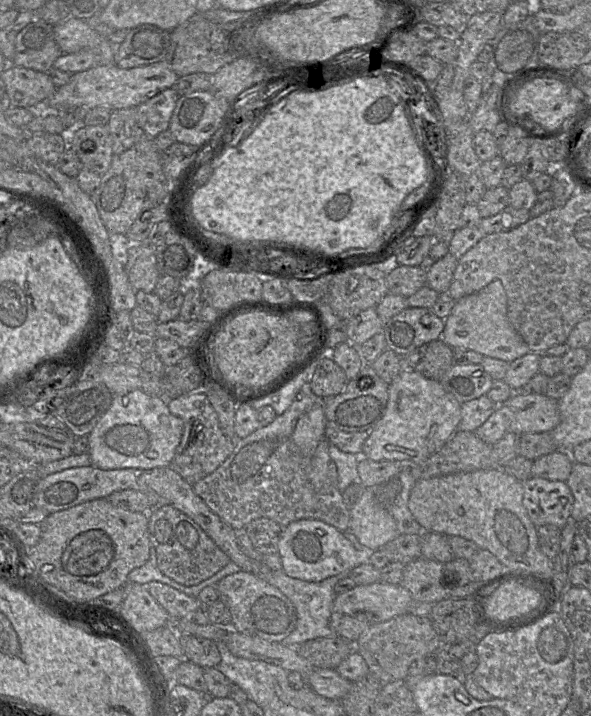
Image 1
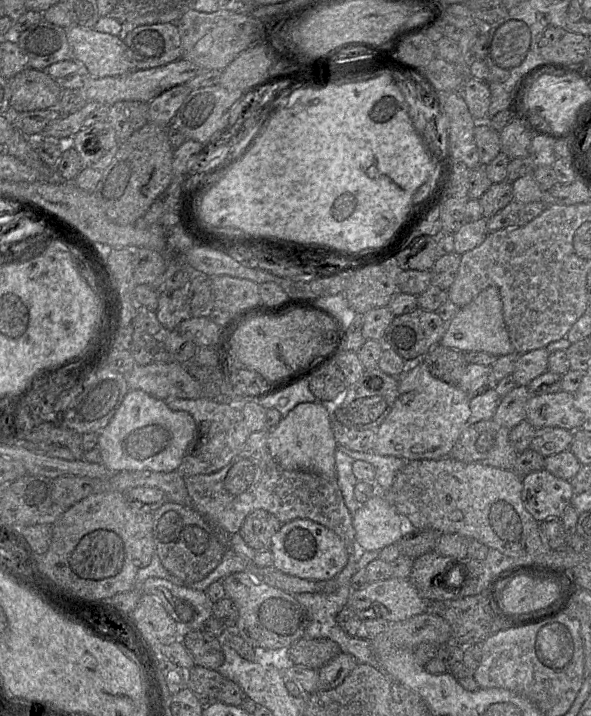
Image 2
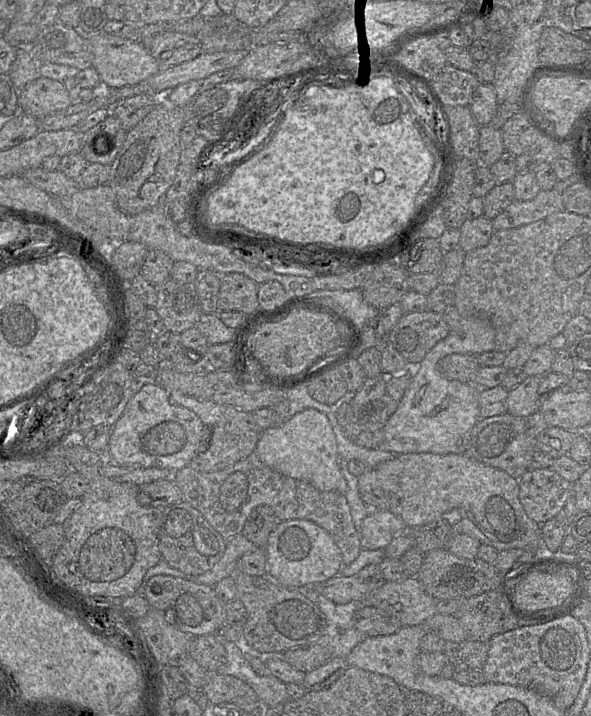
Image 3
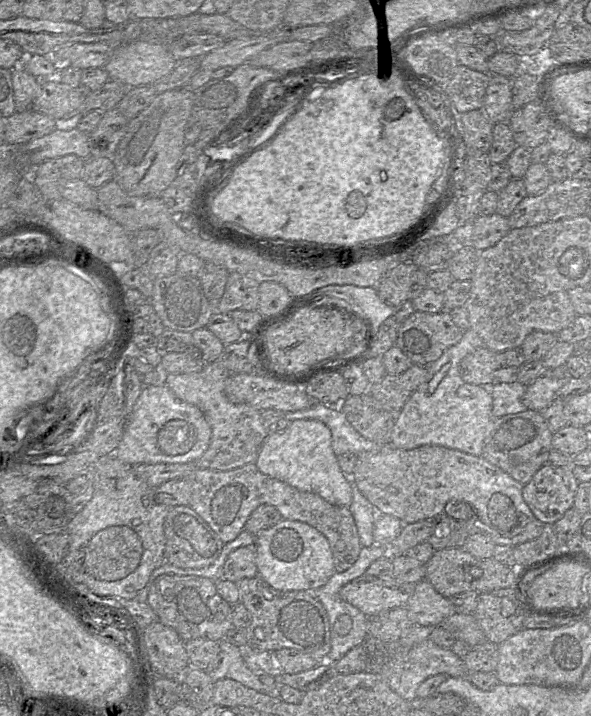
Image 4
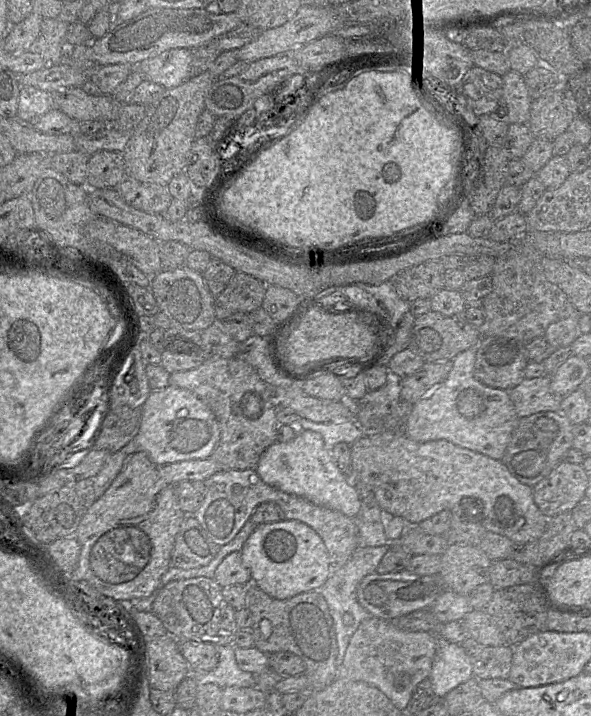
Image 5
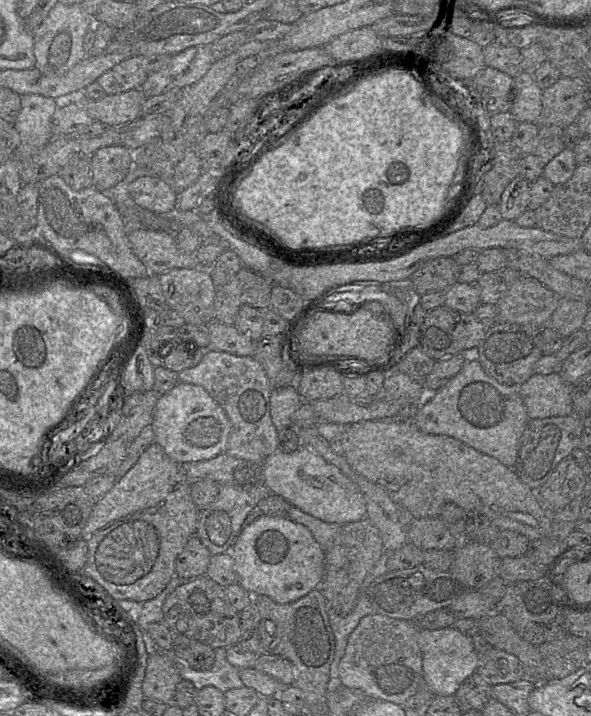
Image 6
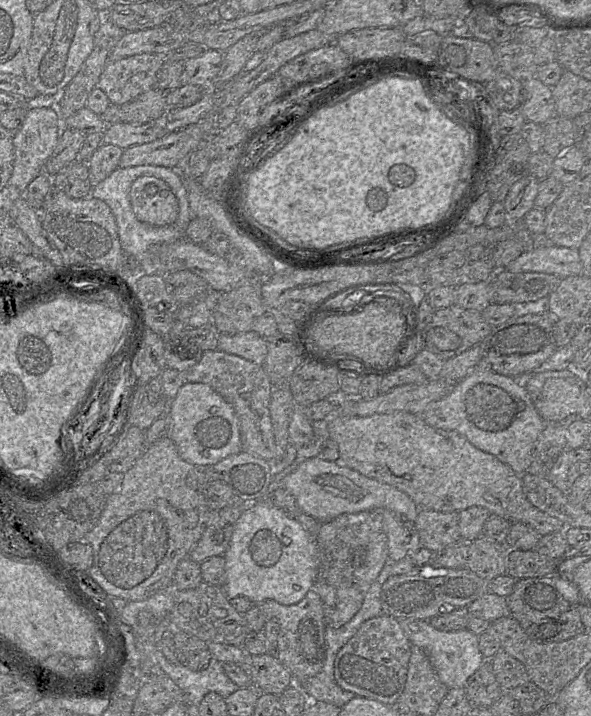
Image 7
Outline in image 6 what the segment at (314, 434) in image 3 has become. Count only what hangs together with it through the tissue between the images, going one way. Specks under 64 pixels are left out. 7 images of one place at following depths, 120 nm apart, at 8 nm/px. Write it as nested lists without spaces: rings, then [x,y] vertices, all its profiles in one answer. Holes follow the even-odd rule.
[[[301,446],[292,453],[276,451],[263,462],[262,469],[269,491],[307,514],[340,525],[366,518],[367,507],[359,487],[310,448]]]

